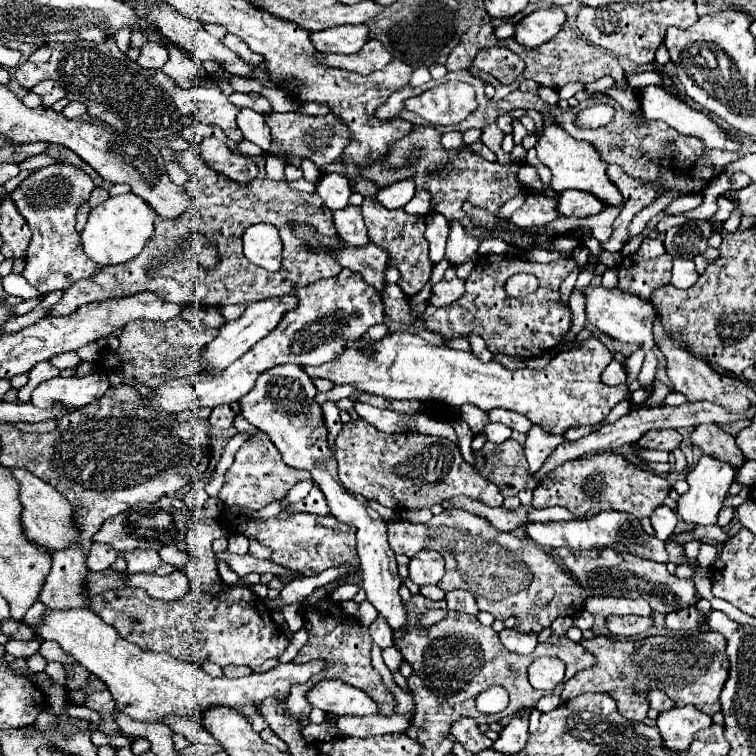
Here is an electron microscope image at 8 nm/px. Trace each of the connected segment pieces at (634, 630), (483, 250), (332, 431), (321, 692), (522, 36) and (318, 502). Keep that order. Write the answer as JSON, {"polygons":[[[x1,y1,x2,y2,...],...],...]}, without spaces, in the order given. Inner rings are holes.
{"polygons":[[[609,616,607,628,613,636,633,638,653,626,653,616]],[[487,239,480,244,477,253,483,256,489,254,504,254,509,247,510,244,506,243,502,239]],[[323,402,323,422,327,428,327,440,329,440,329,450,335,454,335,436,339,434,339,428,343,428,341,420,339,420,339,408,335,402]],[[321,680,307,694,307,700,313,708,321,708,337,716,379,714,379,706,369,694,361,692,359,688,347,686,341,680]],[[559,6,535,10,527,14,515,30,515,40,519,40,523,46,535,48,537,44,545,44,551,40,565,22,565,12]],[[313,484,311,492,309,492,301,502,287,504,287,506,277,514,277,518,285,518,285,516,291,516,291,514,297,514,297,512,313,512,313,514,319,514,319,516,327,516,327,514,329,514,325,496,321,494,321,488,319,488,317,484]]]}

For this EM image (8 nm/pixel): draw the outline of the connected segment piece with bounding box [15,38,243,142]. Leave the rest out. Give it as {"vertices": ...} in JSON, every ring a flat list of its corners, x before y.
{"vertices":[[105,38,99,44,83,40,75,44,45,44,37,48,25,64,15,68,15,78,27,90,43,80,55,80,65,92,69,92,65,96,67,100,77,100,87,106,89,118,109,124,109,128,117,132,125,130,127,134,147,140,175,136,185,126,197,122,223,128,233,142,239,142,243,136,235,124,239,108,227,100,221,88,179,88,161,70,141,68,137,62,129,60,127,54,117,48,113,38]]}

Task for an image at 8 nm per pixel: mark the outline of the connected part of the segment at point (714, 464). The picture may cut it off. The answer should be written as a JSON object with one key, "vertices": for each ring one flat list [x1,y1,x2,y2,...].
{"vertices":[[701,454,697,466,687,474,687,482,689,482,689,492,683,494,677,502,677,512,679,516,695,526,709,526,709,524,717,524,717,514,723,508,723,500,729,494,729,488,733,484,735,478,735,468,729,462,723,462,711,454]]}

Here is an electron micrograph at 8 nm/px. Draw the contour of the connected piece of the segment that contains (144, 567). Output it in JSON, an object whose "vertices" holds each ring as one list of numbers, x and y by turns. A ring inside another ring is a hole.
{"vertices":[[131,550,131,552,123,552,121,556,127,562,129,574,137,574,137,572,151,572,151,574,167,572,167,574,171,574,175,570,173,566,165,564,155,550]]}

